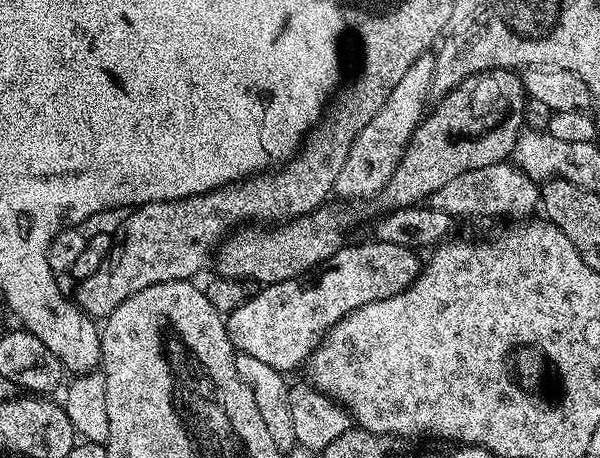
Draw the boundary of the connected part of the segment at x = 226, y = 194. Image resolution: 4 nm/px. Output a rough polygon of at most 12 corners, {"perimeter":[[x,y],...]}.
{"perimeter":[[367,50],[284,166],[139,204],[111,263],[76,285],[94,318],[197,278],[250,222],[334,195],[355,138],[403,79]]}

